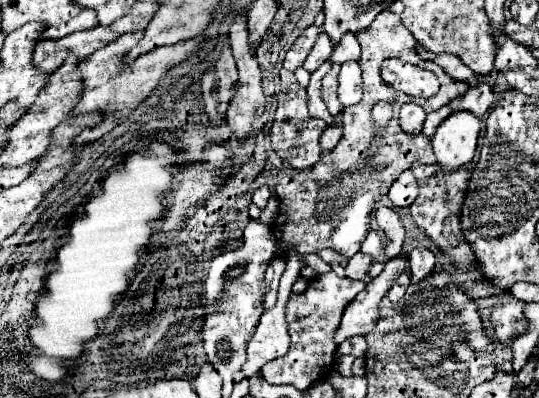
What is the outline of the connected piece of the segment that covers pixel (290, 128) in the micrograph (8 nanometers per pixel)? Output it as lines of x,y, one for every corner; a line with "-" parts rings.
281,70
281,94
279,94
279,108
275,112
275,124
271,128
271,146
273,150
287,162
293,170
303,172
313,168
319,160
319,136
325,130
325,122
319,118
311,118
307,112
307,92
303,86
297,84
295,74
289,70

